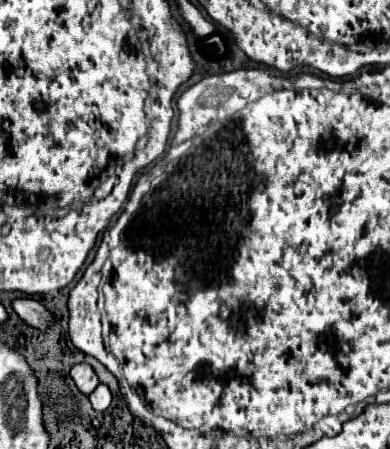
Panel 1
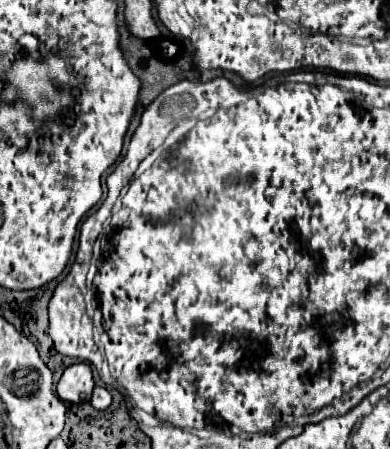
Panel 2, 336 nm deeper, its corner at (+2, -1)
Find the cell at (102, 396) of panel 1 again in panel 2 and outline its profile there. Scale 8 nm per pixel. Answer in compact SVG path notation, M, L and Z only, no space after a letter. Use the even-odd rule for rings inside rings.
M97 386L97 388L93 390L93 398L91 398L91 406L95 406L97 410L105 410L105 408L109 408L111 400L113 400L111 392L109 392L107 388L99 388L99 386Z

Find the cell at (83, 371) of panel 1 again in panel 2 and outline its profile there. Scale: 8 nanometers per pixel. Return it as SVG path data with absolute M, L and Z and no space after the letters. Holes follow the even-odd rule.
M73 364L69 366L59 384L57 384L57 394L61 400L65 402L89 402L91 394L93 394L93 374L91 374L91 366L89 364Z

